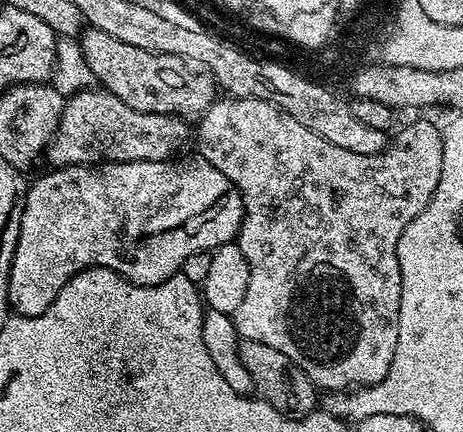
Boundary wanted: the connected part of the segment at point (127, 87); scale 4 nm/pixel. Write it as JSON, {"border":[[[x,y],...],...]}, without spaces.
{"border":[[[91,28],[85,29],[78,41],[86,64],[90,64],[93,79],[103,89],[118,96],[122,104],[130,104],[130,108],[138,112],[172,114],[176,118],[198,120],[218,96],[215,78],[193,68],[177,54],[155,54],[153,50],[134,48],[134,44],[122,44],[122,40],[114,40],[114,36],[106,36],[106,32]]]}

